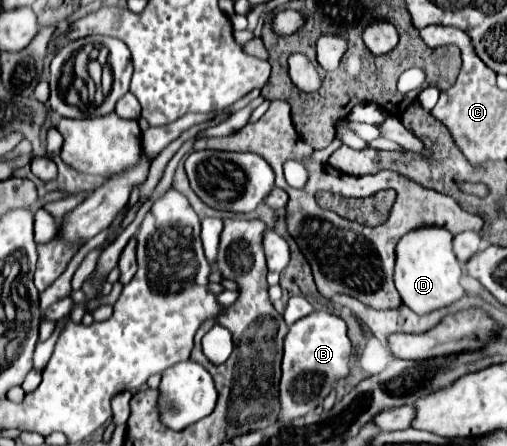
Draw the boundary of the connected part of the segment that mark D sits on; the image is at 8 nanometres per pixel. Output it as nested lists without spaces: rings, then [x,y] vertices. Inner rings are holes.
[[[422,227],[404,235],[396,247],[394,283],[402,301],[418,315],[450,307],[466,295],[464,287],[460,285],[464,269],[452,251],[452,239],[452,233],[444,227]]]

